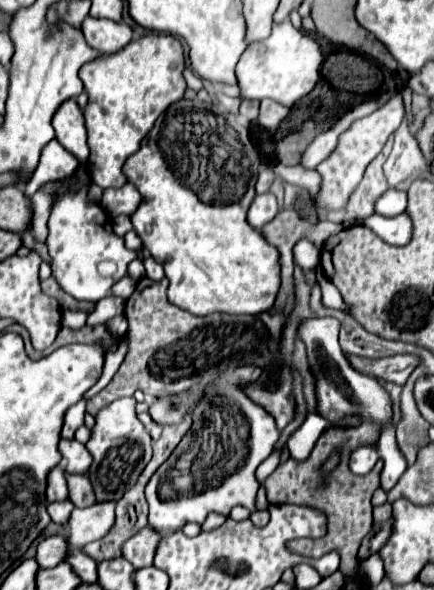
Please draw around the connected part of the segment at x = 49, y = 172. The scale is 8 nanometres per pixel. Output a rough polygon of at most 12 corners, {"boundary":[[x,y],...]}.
{"boundary":[[56,139],[42,149],[25,184],[32,198],[44,183],[70,177],[78,159]]}

